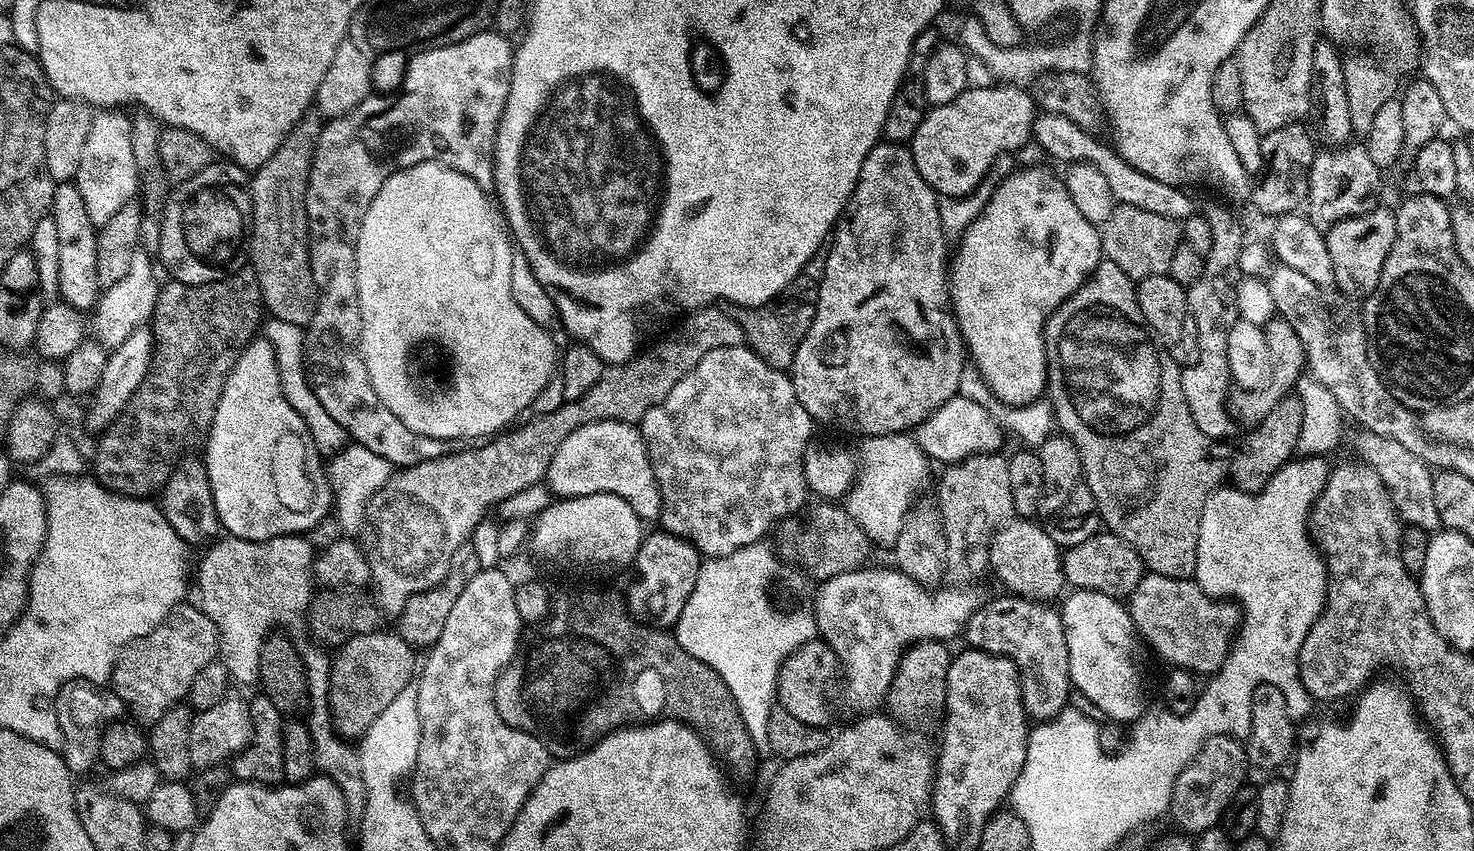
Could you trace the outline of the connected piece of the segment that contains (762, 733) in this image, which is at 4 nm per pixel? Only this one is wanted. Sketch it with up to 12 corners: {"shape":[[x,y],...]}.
{"shape":[[761,542],[705,559],[674,626],[768,739],[818,632],[809,577]]}

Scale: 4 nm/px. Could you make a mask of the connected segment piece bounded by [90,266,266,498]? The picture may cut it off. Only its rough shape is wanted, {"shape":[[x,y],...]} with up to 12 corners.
{"shape":[[255,270],[159,285],[94,478],[155,497],[266,312]]}

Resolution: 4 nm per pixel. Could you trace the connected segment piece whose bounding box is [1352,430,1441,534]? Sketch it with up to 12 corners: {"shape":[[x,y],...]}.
{"shape":[[1365,430],[1353,453],[1386,485],[1401,521],[1441,527],[1433,469]]}

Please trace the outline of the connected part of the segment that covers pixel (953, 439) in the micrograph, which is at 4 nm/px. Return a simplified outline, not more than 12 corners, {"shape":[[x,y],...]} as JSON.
{"shape":[[956,394],[920,423],[929,461],[995,453],[1001,425]]}

